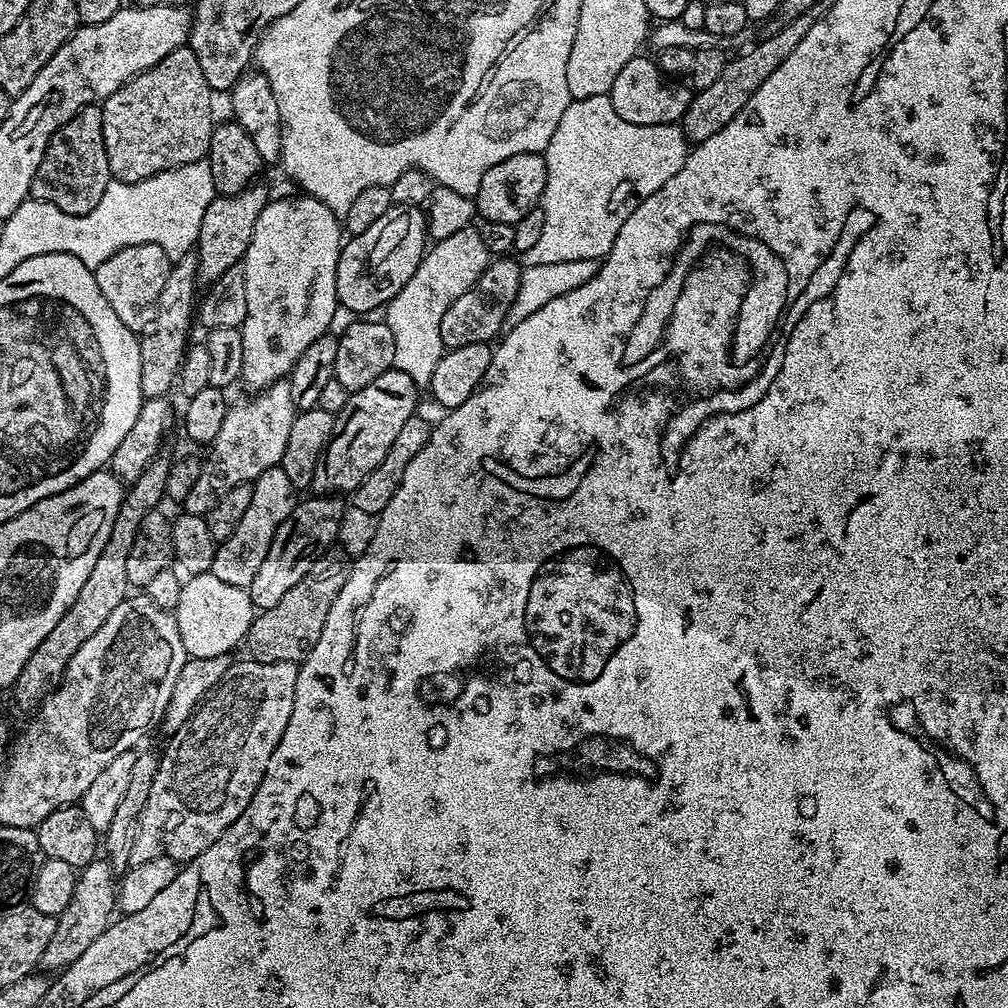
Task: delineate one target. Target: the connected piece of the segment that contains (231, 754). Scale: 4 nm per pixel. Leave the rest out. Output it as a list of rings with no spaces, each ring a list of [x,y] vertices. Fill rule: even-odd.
[[[237,659],[228,667],[224,677],[196,707],[196,713],[179,730],[171,733],[169,740],[172,741],[159,757],[150,796],[142,810],[140,829],[131,847],[130,865],[150,862],[150,858],[170,858],[177,862],[198,858],[202,850],[214,846],[214,842],[222,838],[238,814],[246,810],[250,798],[254,798],[270,762],[270,754],[274,754],[286,730],[286,722],[290,722],[300,670],[290,662],[243,659]]]

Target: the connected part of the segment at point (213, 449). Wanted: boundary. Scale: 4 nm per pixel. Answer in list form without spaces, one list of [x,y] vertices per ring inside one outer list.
[[[281,378],[269,388],[259,389],[253,396],[256,396],[253,400],[233,403],[229,407],[222,421],[222,430],[218,430],[218,438],[214,438],[207,449],[208,457],[203,457],[198,482],[194,482],[194,490],[190,490],[182,501],[184,512],[207,517],[222,497],[234,490],[234,486],[251,484],[263,472],[279,465],[282,453],[286,451],[286,438],[290,438],[290,426],[294,426],[298,411],[290,394],[290,383]]]

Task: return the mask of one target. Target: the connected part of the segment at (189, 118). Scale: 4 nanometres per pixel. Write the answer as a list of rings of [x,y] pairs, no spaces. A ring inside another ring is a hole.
[[[187,46],[174,50],[174,54],[166,54],[158,66],[150,66],[150,70],[114,90],[114,94],[102,102],[102,138],[106,142],[106,158],[110,162],[112,179],[133,184],[168,168],[205,159],[214,127],[212,99],[212,87],[202,74],[202,66],[198,66],[198,58],[194,58],[194,50]]]

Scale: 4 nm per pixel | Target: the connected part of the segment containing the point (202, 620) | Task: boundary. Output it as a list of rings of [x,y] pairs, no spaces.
[[[210,571],[193,576],[190,582],[184,583],[174,615],[182,646],[189,658],[218,658],[235,653],[235,648],[245,643],[258,609],[250,602],[247,588],[229,586]]]

